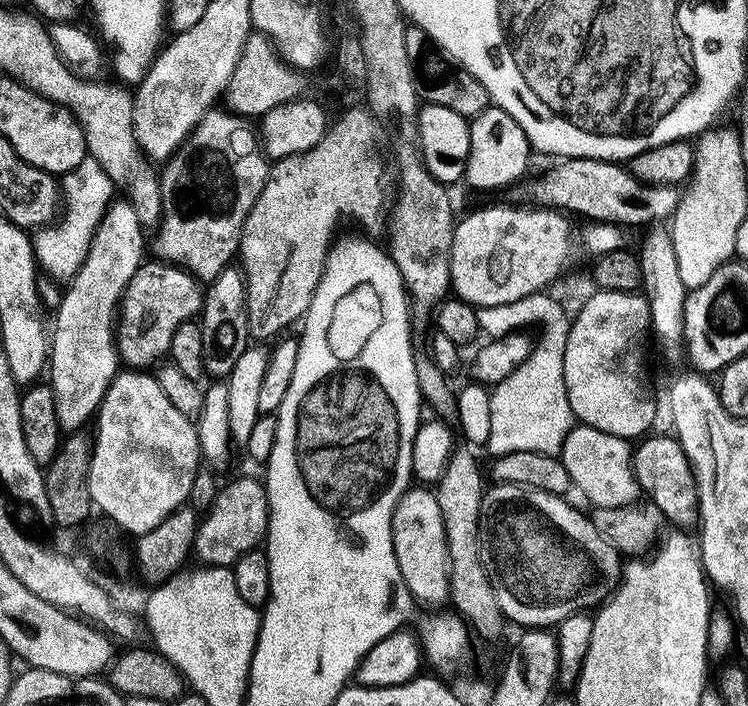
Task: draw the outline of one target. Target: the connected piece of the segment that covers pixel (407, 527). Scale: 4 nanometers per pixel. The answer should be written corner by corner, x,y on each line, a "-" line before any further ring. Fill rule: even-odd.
413,486
402,502
398,502
398,510
394,514
394,550
398,570
402,570
402,578
411,592
449,591
452,578
450,546
446,521
435,491
424,486

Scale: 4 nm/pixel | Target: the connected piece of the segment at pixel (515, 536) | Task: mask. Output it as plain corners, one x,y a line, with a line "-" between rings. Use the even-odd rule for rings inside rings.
496,484
489,487
484,493
484,501
481,508
480,540
481,560
484,563
486,574
493,584
494,597
501,608
501,614
512,624
521,624
524,630
552,630
561,624
566,618
587,613
588,608
599,609
621,586
622,579
622,553
615,549
610,542
606,542
601,529
591,524
578,509
563,500
563,495
546,493
534,488
524,488
522,485

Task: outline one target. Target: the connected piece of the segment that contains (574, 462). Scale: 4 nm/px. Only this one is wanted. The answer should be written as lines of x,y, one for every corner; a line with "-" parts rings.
585,426
573,427
566,438
562,468
576,488
597,510
628,508
641,499
642,491
632,468
633,445
627,439

